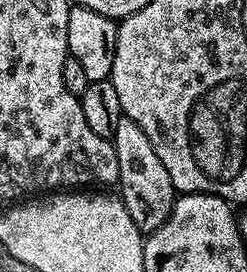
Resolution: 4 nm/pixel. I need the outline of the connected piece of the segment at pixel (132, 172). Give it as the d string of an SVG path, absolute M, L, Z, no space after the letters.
M129 117L118 119L118 131L110 140L118 155L119 196L126 209L130 211L130 217L134 219L140 232L145 235L152 233L158 227L162 227L162 223L166 223L172 204L178 196L174 183L170 179L170 171L162 167L162 159L158 159L158 151L154 151L154 143L150 143L146 131L142 131L142 127L138 127L138 123Z

